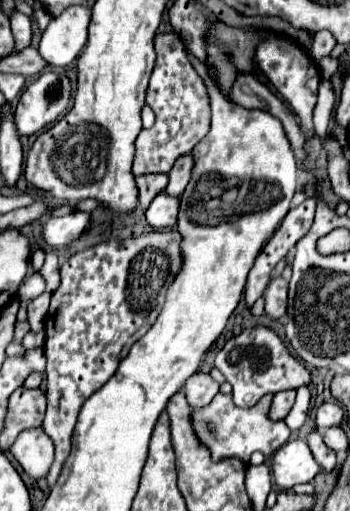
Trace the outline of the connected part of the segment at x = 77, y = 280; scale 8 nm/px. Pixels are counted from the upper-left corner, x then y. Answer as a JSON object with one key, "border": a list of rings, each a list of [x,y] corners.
{"border":[[[153,231],[141,237],[123,239],[123,241],[105,241],[97,243],[81,253],[69,257],[61,267],[61,285],[51,295],[51,307],[45,317],[45,357],[47,357],[47,413],[43,421],[45,433],[55,443],[55,461],[49,469],[47,481],[53,487],[57,481],[61,467],[71,451],[71,435],[77,423],[77,415],[81,405],[93,395],[97,389],[109,381],[109,377],[117,371],[119,363],[127,357],[133,343],[137,343],[149,327],[155,323],[161,313],[165,291],[171,285],[173,277],[181,269],[181,251],[179,251],[181,235],[179,231]]]}

